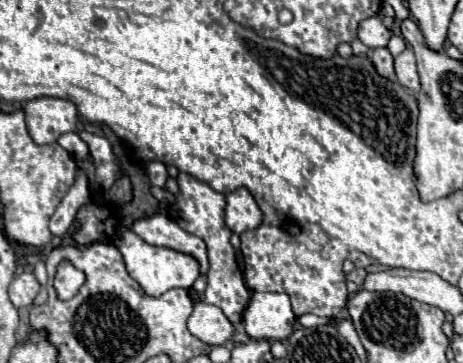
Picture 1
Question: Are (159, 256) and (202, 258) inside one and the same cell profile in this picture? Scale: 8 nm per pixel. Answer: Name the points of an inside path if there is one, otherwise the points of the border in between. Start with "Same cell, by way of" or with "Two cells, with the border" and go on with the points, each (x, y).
Two cells, with the border (127, 229), (136, 233), (138, 237), (141, 237), (150, 245), (169, 247), (174, 249), (174, 251), (181, 251), (192, 255), (200, 263), (201, 274)

